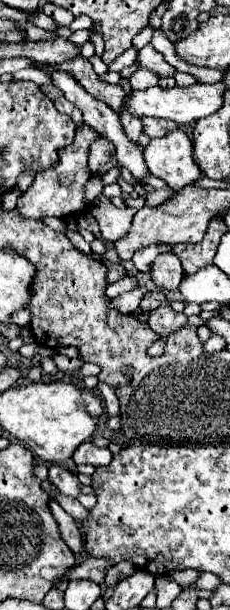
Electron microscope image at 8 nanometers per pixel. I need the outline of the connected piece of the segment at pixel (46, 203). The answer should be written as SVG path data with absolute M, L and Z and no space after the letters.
M81 126L75 134L73 146L67 146L65 150L61 150L57 164L51 166L49 170L41 170L35 176L33 186L27 192L23 192L17 200L17 210L25 218L37 218L37 220L41 220L45 216L69 218L71 214L79 214L85 210L83 186L91 178L89 168L87 168L87 148L91 146L93 138L97 138L97 134L89 126Z

